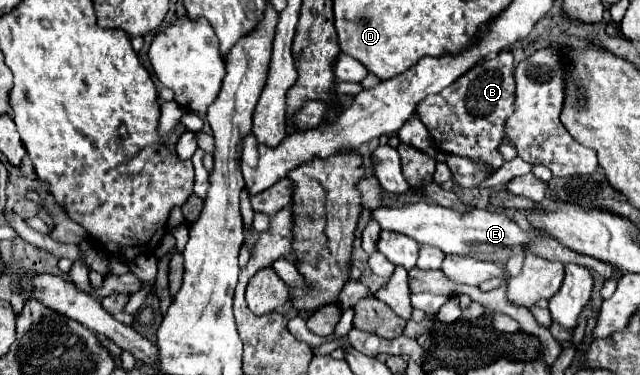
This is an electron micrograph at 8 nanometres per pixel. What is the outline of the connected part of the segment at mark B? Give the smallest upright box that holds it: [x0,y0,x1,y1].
[415,51,515,173]

